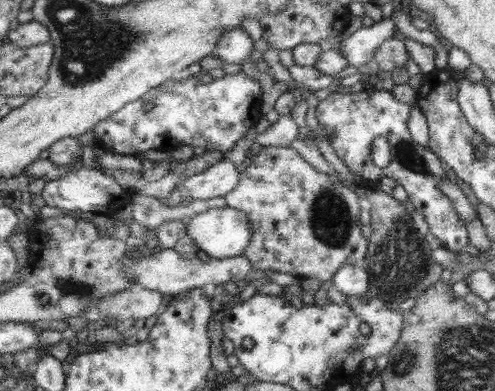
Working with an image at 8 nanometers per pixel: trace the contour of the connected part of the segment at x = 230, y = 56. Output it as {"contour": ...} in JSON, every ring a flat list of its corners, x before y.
{"contour":[[230,30,220,40,215,57,228,64,241,65,244,60,250,60,254,50,254,40,241,30]]}

